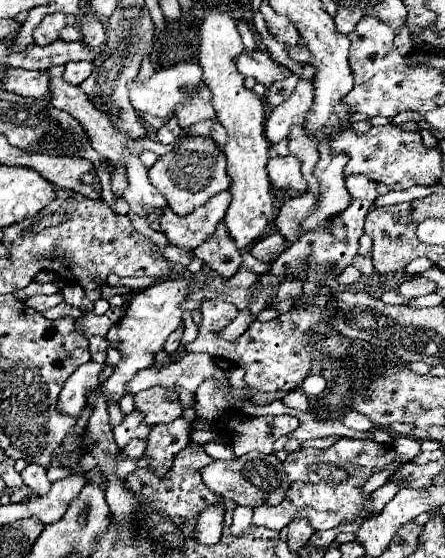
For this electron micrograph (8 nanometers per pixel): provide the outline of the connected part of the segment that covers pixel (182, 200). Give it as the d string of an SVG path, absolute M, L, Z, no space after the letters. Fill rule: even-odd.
M184 137L178 147L162 155L150 167L150 179L152 185L166 197L170 209L180 217L192 213L196 207L204 205L216 193L226 191L230 185L226 175L226 157L216 149L214 141L206 137Z

